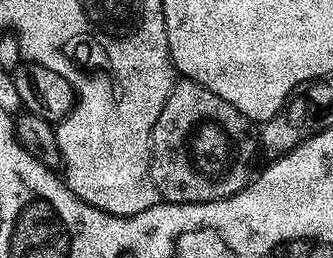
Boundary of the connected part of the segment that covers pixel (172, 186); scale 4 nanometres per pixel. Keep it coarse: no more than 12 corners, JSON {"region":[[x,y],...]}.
{"region":[[179,80],[151,129],[160,199],[244,190],[261,143],[217,92]]}

